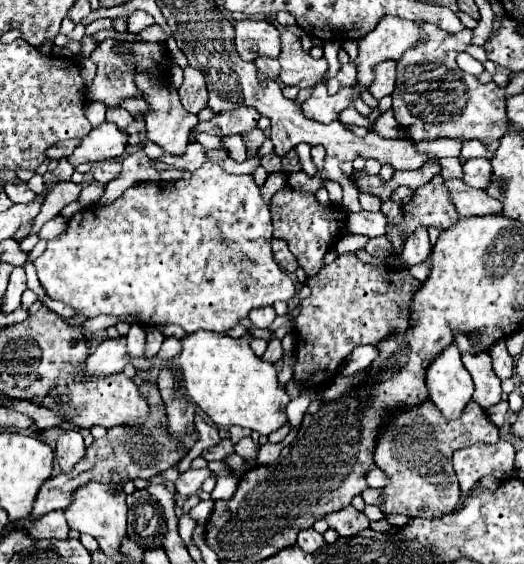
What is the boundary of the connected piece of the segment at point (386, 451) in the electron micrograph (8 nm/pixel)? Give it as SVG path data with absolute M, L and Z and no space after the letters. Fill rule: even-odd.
M432 400L392 412L388 422L380 428L374 446L374 464L388 476L378 508L386 514L394 512L410 518L440 518L450 514L460 500L460 486L452 468L452 452L476 442L492 444L498 440L498 428L474 400L466 404L464 414L456 420L448 420Z

